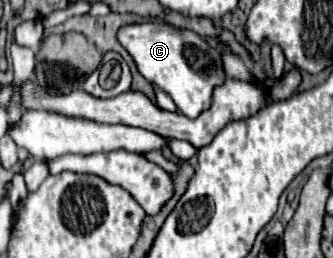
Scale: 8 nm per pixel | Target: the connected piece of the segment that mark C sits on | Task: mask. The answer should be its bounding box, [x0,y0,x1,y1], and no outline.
[117,22,225,118]

